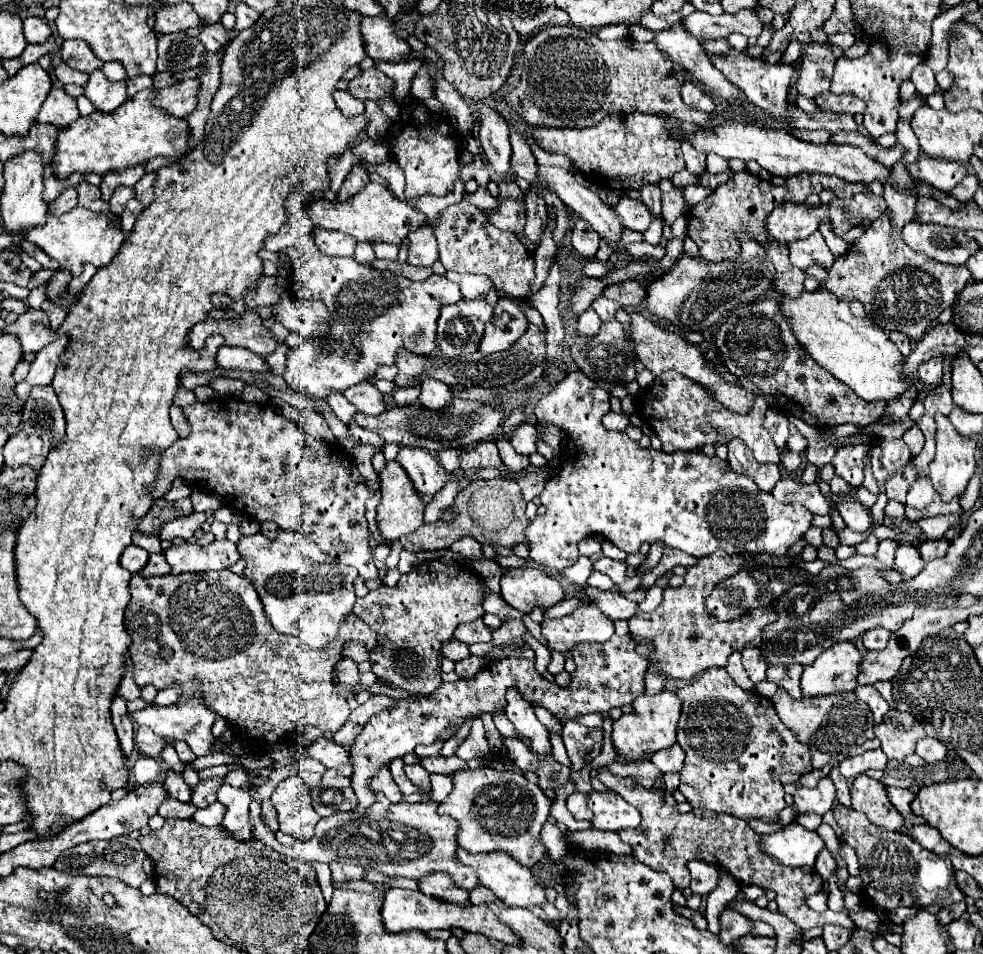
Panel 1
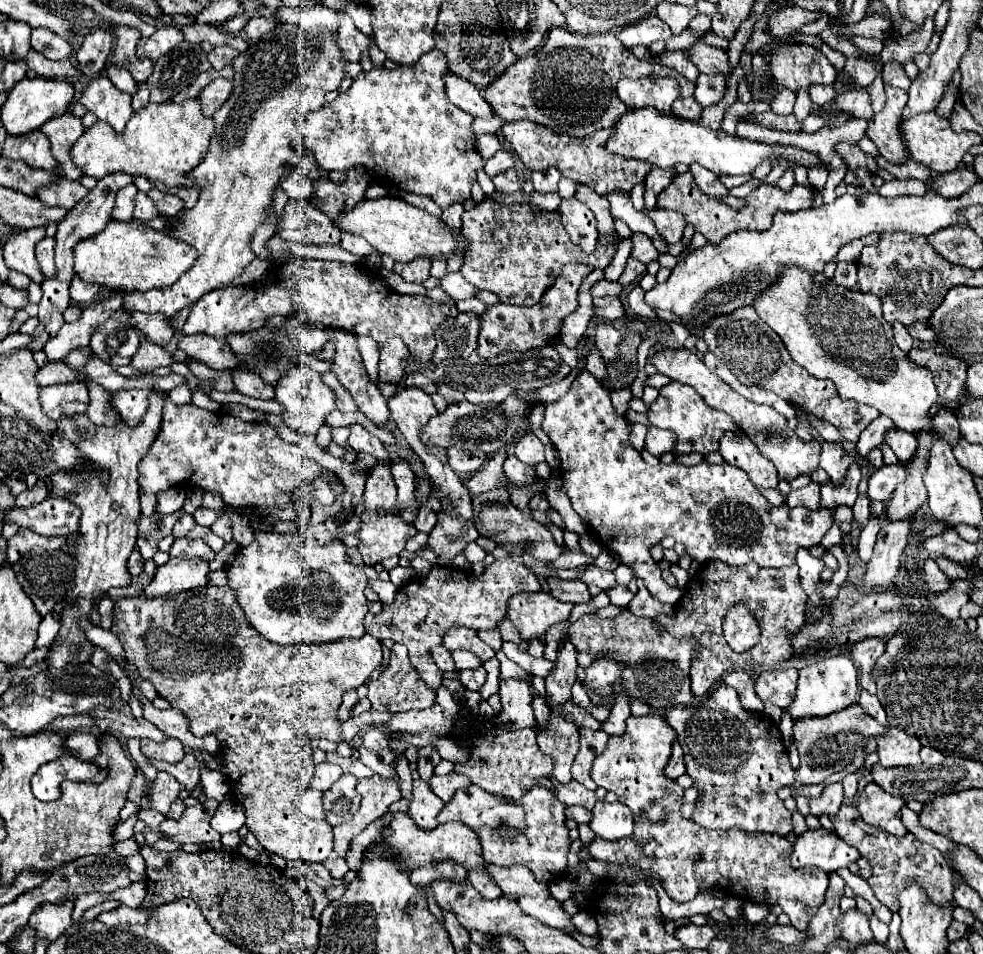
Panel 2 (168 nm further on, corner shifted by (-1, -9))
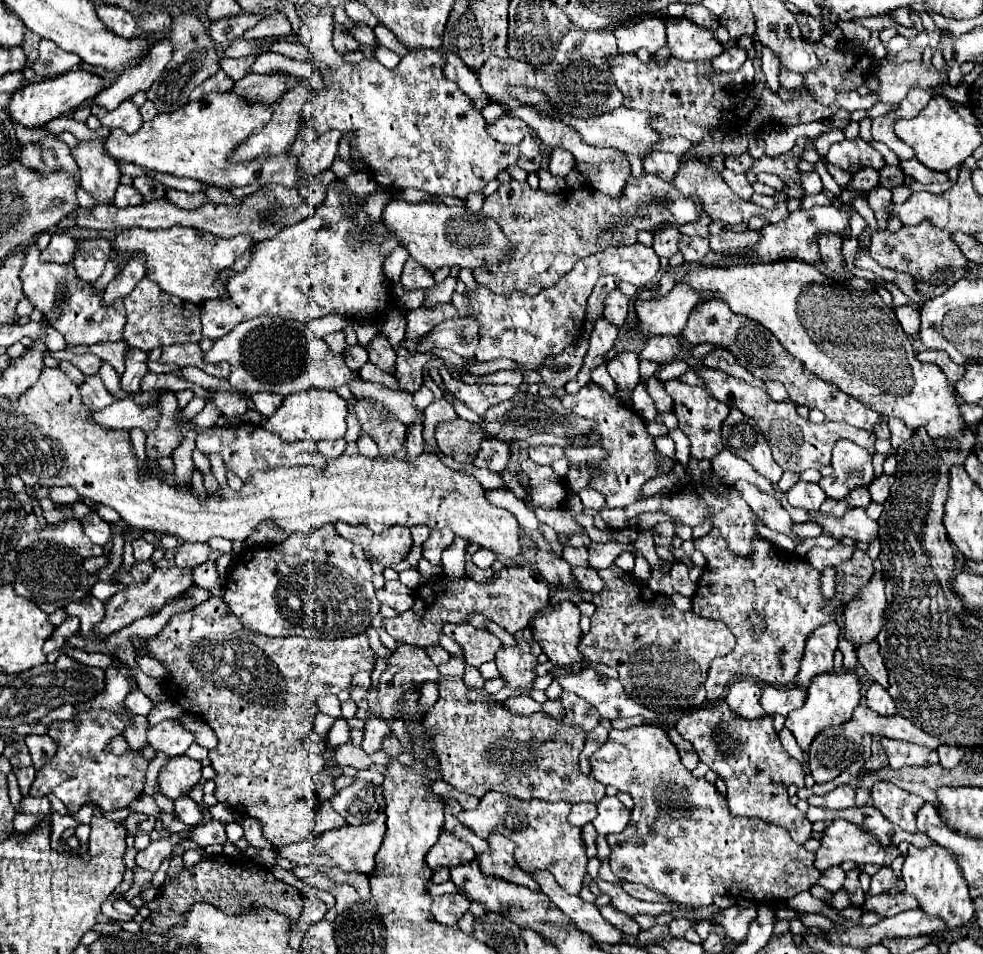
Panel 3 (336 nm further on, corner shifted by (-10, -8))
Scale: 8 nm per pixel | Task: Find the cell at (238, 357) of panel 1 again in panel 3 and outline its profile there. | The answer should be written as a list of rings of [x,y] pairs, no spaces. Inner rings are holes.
[[[257,392],[251,398],[255,402],[257,412],[261,412],[265,416],[271,416],[283,402],[283,396],[273,396],[273,394],[265,394],[265,392]]]

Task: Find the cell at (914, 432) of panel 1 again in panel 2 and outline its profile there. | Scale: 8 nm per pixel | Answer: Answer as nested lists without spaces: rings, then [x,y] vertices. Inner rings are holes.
[[[890,429],[886,435],[884,435],[884,443],[896,453],[896,457],[900,461],[908,461],[914,457],[916,453],[916,435],[912,433],[904,433],[902,429]]]

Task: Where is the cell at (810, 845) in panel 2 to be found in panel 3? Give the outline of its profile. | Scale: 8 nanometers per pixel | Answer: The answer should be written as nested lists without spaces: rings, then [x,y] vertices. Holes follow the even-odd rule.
[[[835,820],[821,838],[821,848],[815,852],[815,866],[819,870],[827,870],[831,866],[839,866],[847,860],[863,866],[863,864],[879,864],[889,866],[899,856],[895,846],[883,848],[877,844],[873,836],[863,832],[851,822]]]

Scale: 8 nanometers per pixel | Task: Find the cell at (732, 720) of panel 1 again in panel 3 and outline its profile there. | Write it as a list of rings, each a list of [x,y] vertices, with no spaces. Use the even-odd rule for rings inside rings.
[[[719,700],[679,718],[675,728],[693,744],[699,760],[725,782],[727,806],[733,816],[755,816],[767,824],[777,824],[789,830],[797,844],[805,844],[811,838],[811,822],[801,810],[789,804],[787,796],[787,788],[791,784],[803,786],[805,772],[799,760],[791,758],[781,746],[769,716],[745,720],[737,716],[725,700]]]

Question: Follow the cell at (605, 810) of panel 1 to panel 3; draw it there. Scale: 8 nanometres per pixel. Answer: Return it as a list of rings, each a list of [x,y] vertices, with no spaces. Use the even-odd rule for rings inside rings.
[[[605,796],[597,804],[597,816],[593,820],[593,826],[601,836],[607,836],[607,834],[623,832],[629,820],[631,820],[631,810],[625,808],[617,800],[617,796]]]

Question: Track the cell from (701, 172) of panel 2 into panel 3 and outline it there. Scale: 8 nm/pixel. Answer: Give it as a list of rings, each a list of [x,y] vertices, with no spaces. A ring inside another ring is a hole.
[[[723,170],[721,176],[723,176],[723,180],[727,182],[727,186],[729,186],[741,200],[749,200],[749,198],[751,198],[753,188],[751,188],[751,184],[747,182],[745,174],[735,174],[735,172]]]

